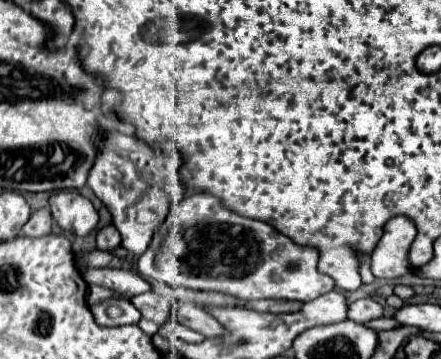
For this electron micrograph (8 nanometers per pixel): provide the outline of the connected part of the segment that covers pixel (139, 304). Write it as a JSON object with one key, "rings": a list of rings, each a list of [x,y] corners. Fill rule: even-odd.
{"rings":[[[141,293],[133,297],[133,305],[141,311],[141,315],[145,319],[151,319],[159,325],[163,325],[165,321],[169,321],[169,313],[171,313],[171,301],[167,297],[161,297],[157,293]]]}

